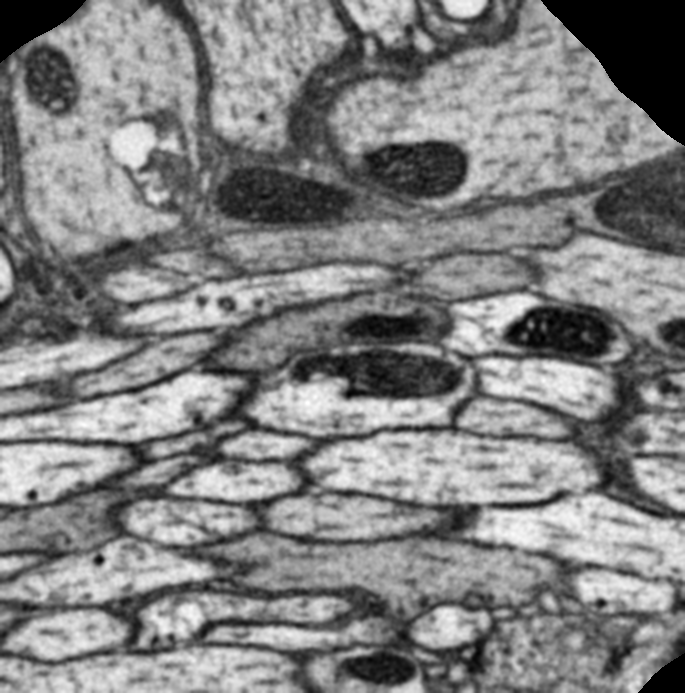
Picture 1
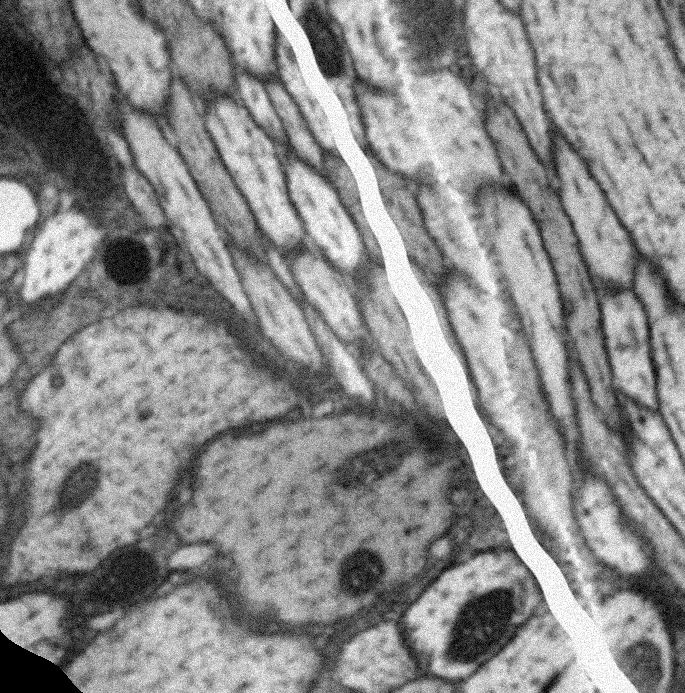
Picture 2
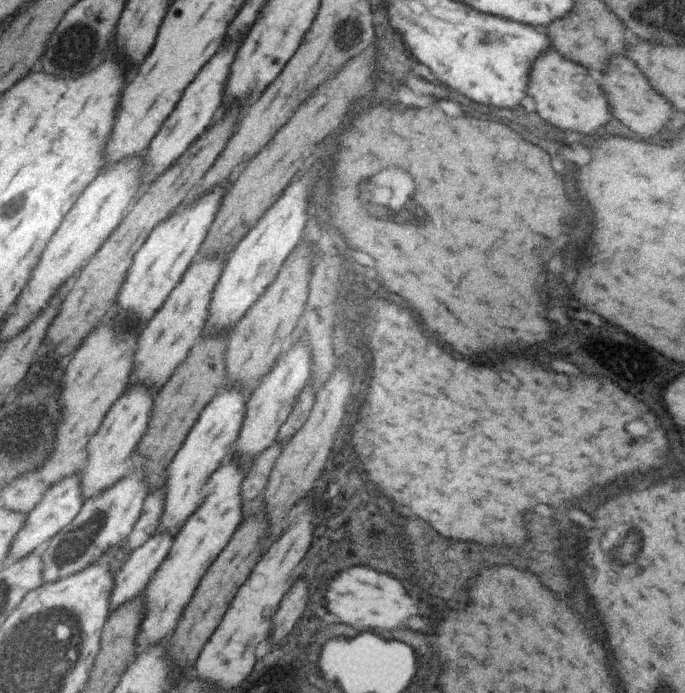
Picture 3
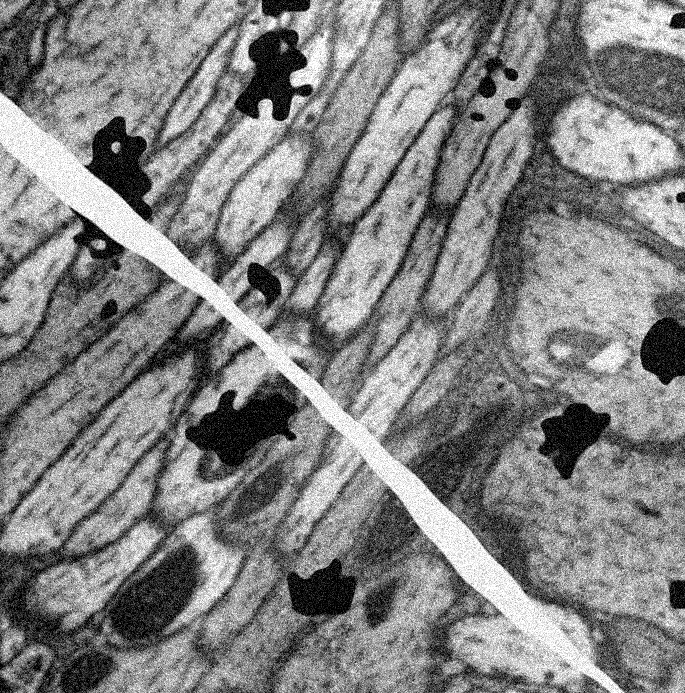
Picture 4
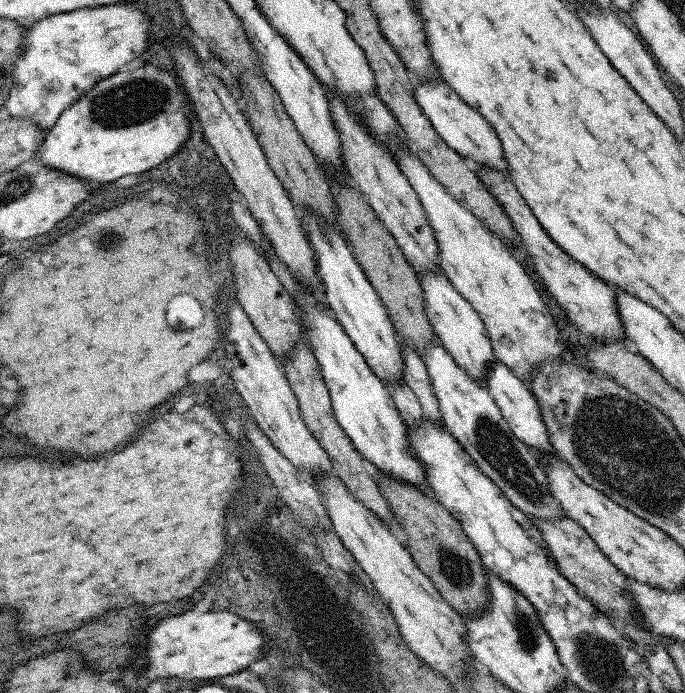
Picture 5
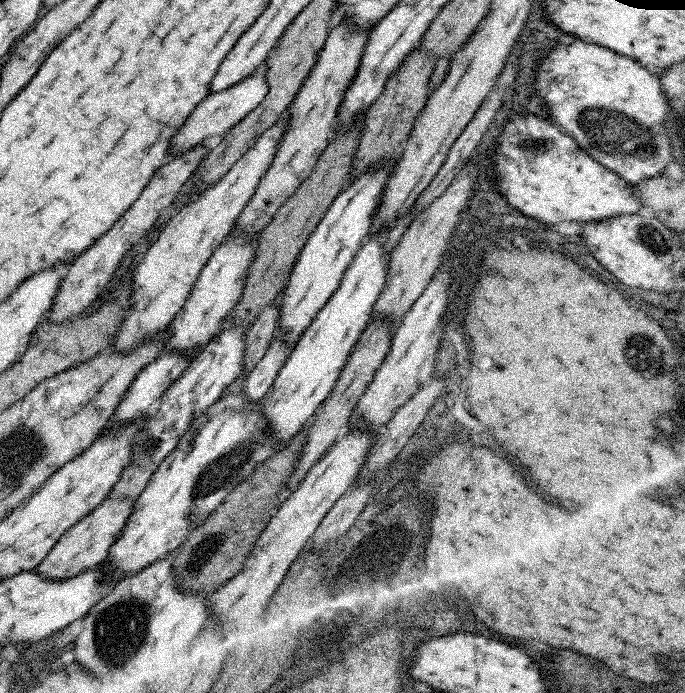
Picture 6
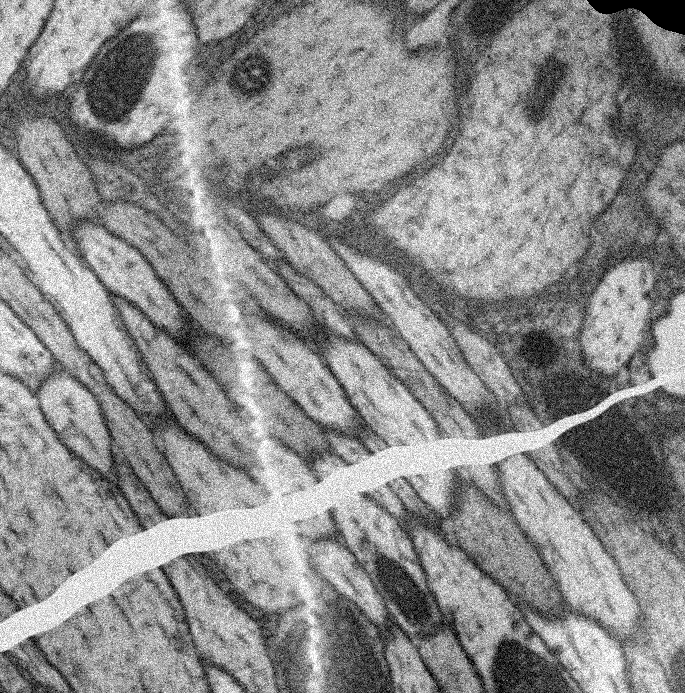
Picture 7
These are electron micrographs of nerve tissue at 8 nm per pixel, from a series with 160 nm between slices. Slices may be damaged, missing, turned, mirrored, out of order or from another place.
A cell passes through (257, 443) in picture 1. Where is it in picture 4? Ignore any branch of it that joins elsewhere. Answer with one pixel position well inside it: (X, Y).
(256, 315)

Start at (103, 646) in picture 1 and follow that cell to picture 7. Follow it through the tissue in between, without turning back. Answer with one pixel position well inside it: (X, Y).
(67, 401)

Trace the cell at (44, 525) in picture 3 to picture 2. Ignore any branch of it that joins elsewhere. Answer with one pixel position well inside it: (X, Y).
(346, 5)

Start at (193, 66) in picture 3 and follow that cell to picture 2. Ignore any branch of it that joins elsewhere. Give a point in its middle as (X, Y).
(682, 373)

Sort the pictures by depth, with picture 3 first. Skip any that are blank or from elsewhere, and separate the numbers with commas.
3, 2, 7, 5, 6, 4, 1

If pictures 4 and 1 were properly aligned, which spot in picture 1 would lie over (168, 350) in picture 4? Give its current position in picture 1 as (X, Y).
(401, 484)

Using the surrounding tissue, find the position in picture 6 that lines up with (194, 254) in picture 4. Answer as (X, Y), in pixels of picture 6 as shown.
(177, 283)

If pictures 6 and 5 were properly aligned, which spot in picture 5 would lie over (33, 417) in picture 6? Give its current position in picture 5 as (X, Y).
(609, 400)

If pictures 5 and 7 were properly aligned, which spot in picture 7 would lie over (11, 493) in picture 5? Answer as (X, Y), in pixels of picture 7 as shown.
(531, 46)

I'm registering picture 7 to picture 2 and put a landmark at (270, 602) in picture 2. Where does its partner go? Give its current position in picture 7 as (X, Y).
(318, 40)

